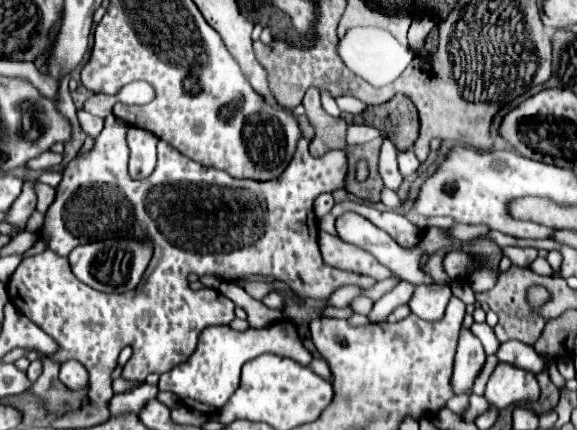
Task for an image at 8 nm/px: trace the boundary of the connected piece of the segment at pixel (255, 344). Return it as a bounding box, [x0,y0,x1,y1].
[158,320,312,412]

